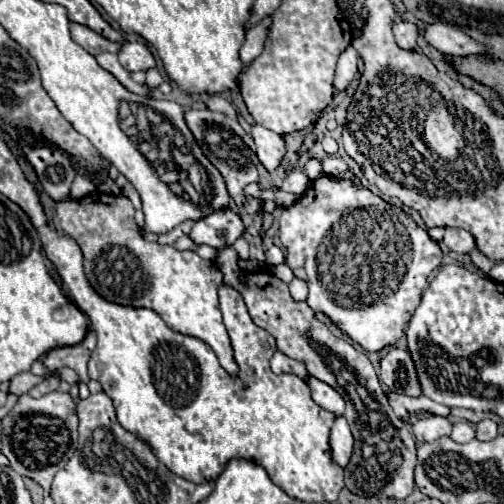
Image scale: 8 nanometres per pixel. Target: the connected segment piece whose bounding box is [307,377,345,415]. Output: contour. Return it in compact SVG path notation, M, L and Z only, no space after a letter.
M309 377L307 383L311 387L311 395L313 395L313 401L317 405L321 405L323 409L327 409L327 411L331 411L335 415L343 415L345 401L333 387L329 387L327 383L323 383L323 381L315 379L315 377Z

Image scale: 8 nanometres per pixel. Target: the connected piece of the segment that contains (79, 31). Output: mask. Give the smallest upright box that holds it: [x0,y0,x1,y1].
[71,23,121,55]

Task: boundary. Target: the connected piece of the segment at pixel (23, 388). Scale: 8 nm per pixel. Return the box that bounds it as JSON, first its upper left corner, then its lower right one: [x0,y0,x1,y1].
[9,373,43,395]

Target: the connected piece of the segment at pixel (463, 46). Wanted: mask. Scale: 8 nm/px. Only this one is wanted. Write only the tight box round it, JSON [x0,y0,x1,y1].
[425,23,485,57]

